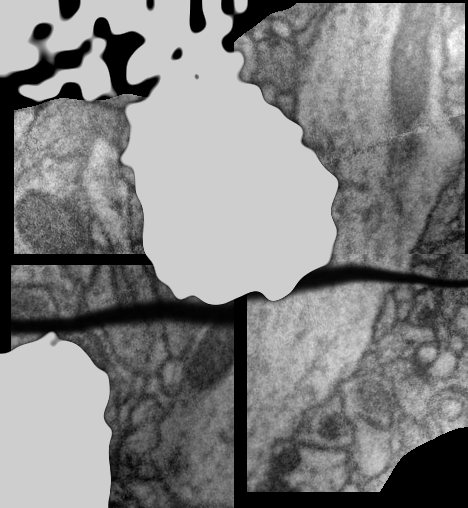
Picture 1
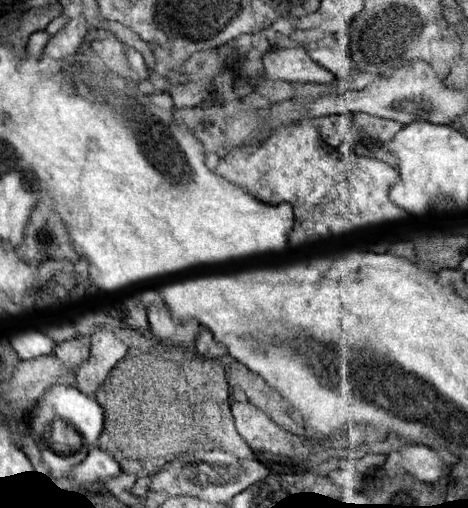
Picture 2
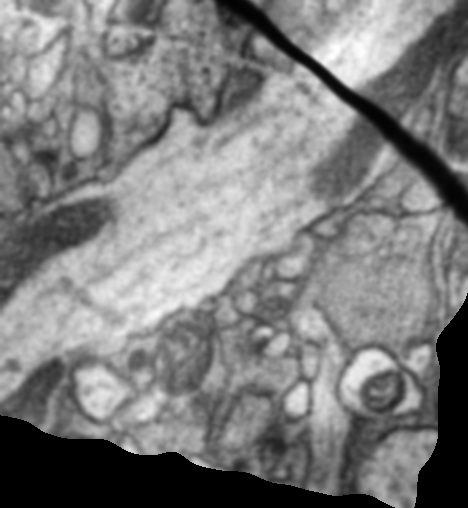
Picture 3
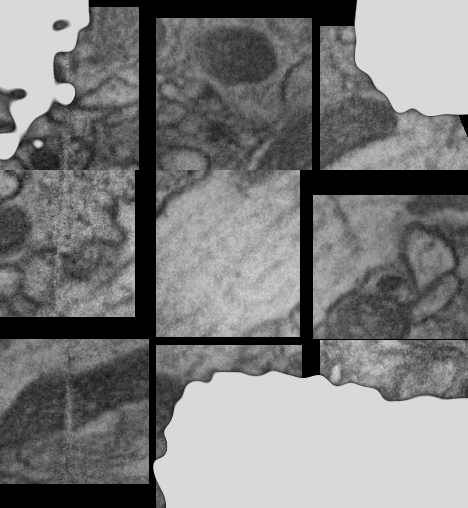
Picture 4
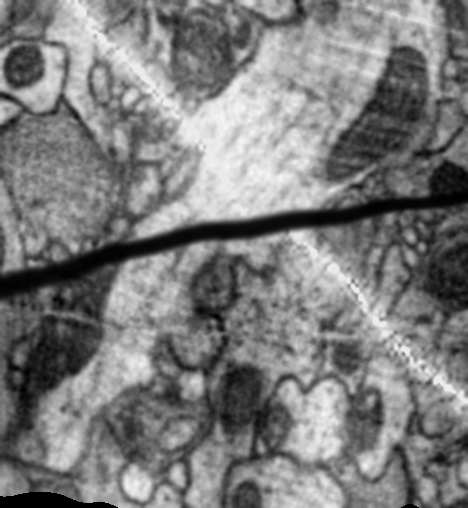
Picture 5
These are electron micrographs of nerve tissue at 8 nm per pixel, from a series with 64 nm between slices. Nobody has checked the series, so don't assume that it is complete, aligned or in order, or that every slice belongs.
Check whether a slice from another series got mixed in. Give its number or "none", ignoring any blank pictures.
none

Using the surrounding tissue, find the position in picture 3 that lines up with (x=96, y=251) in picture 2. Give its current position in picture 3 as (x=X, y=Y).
(x=162, y=308)

